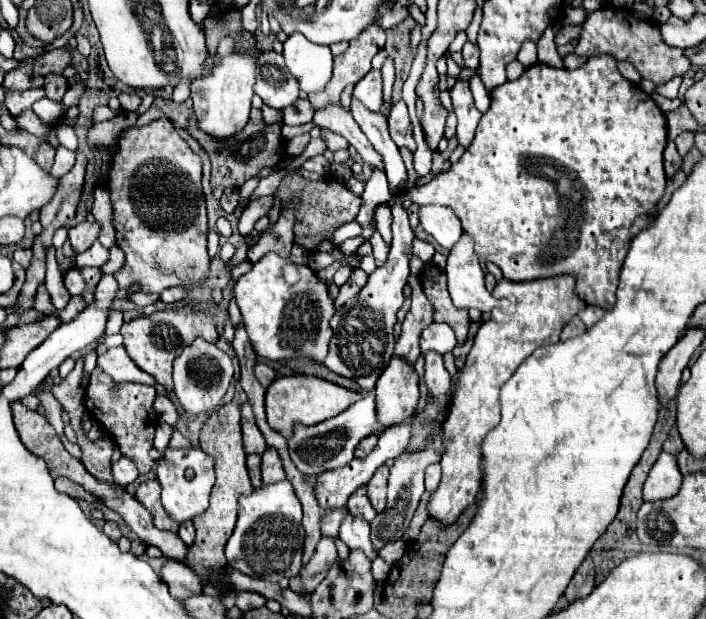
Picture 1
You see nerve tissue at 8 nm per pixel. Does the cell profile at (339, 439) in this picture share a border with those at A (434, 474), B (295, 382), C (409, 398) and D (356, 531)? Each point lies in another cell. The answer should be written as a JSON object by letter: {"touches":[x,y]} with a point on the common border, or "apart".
{"A":"apart","B":{"touches":[323,420]},"C":{"touches":[376,410]},"D":"apart"}

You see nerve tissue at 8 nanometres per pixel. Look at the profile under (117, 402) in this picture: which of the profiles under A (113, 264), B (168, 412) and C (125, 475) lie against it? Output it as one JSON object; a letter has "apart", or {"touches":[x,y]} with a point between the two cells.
{"A":"apart","B":{"touches":[155,410]},"C":{"touches":[132,461]}}

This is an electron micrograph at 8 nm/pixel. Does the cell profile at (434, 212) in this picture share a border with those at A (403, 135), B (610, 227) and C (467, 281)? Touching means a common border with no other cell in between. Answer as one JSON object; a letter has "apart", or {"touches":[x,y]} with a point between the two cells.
{"A":"apart","B":{"touches":[450,209]},"C":{"touches":[456,242]}}

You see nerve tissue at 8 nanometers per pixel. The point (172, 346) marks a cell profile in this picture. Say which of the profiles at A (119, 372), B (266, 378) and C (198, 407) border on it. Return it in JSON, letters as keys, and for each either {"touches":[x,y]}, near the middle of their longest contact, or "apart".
{"A":{"touches":[139,367]},"B":"apart","C":{"touches":[181,352]}}

